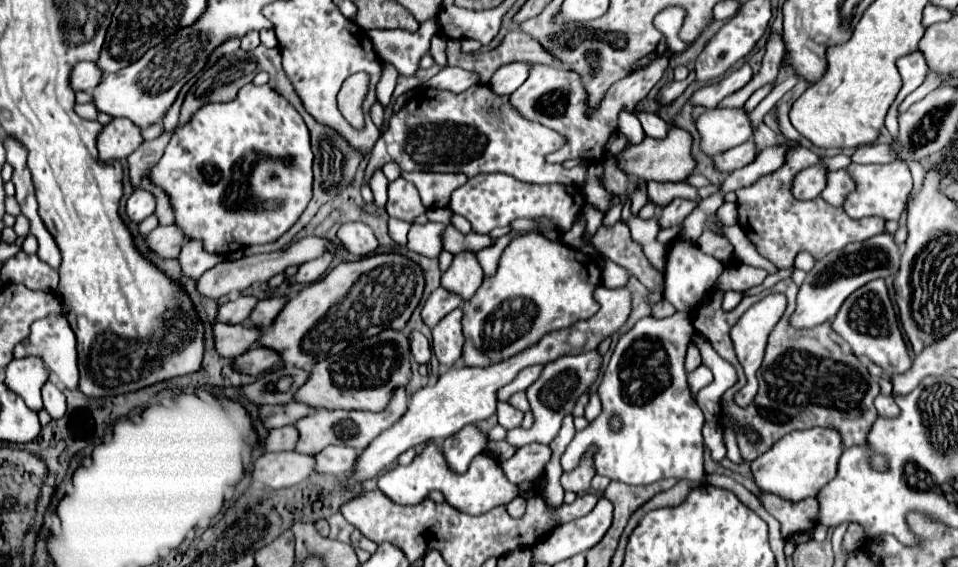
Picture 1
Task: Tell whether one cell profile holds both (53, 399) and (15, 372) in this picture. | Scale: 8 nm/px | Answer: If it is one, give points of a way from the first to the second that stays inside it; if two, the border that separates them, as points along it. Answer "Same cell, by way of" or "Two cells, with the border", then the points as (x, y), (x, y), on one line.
Two cells, with the border (43, 408), (43, 397), (41, 396), (41, 390), (42, 387), (51, 378)

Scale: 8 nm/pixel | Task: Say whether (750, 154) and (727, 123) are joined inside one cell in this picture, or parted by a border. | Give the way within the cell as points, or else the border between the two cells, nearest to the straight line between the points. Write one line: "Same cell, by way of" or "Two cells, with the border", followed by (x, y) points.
Two cells, with the border (712, 158), (752, 139)

